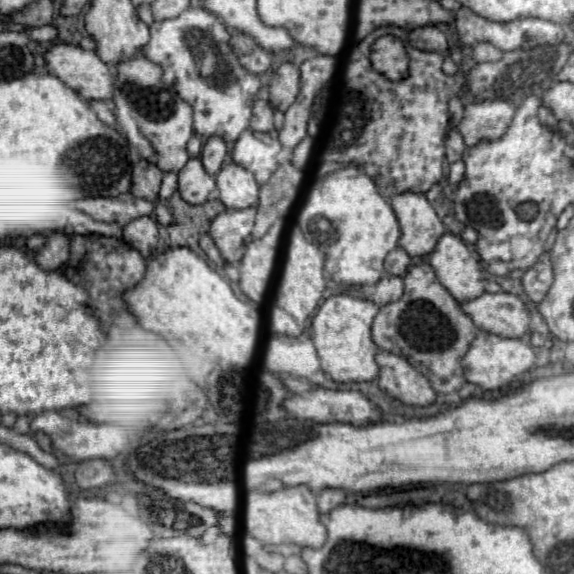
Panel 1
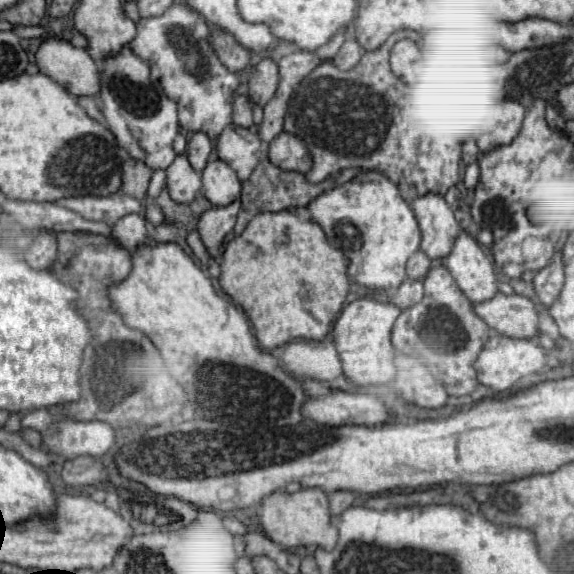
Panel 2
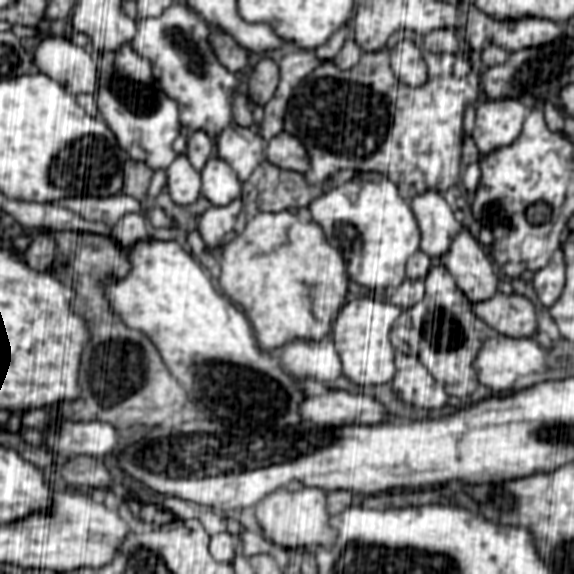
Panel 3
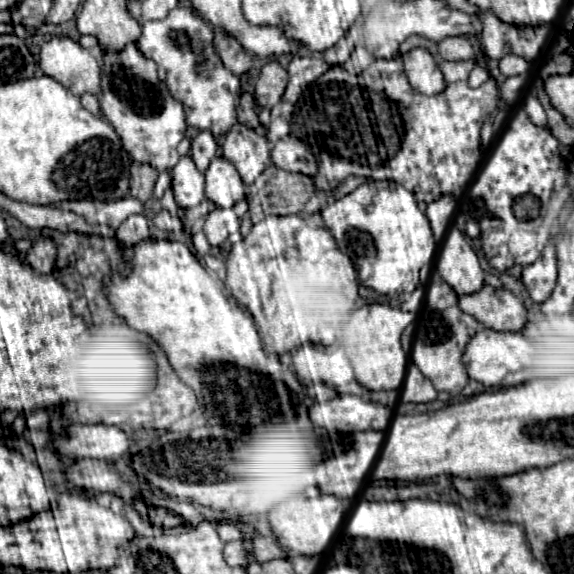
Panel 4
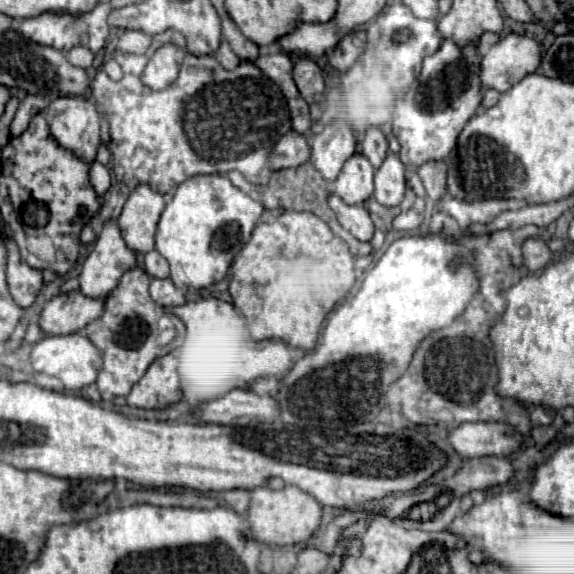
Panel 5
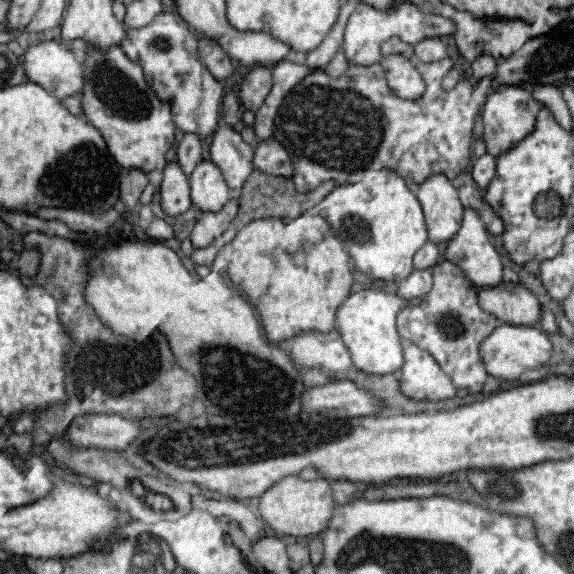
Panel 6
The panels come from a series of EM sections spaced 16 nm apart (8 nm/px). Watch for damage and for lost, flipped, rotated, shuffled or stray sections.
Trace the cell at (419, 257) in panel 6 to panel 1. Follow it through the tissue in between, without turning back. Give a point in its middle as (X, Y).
(397, 264)

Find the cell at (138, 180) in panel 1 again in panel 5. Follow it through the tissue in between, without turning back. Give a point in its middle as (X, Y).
(433, 174)

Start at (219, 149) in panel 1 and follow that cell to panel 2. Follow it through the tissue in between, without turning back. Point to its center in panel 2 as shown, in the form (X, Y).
(199, 150)

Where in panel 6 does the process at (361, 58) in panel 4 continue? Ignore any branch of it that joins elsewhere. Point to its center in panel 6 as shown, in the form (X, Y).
(339, 65)

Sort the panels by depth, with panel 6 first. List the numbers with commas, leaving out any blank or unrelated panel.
6, 5, 4, 3, 2, 1

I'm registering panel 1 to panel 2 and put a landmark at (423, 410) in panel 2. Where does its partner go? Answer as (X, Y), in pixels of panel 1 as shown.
(409, 408)

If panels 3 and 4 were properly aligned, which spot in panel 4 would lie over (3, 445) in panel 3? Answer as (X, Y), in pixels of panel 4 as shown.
(7, 447)

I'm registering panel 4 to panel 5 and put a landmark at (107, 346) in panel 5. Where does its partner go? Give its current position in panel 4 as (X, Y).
(455, 341)

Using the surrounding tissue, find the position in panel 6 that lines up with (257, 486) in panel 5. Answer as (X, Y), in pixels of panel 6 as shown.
(325, 478)

